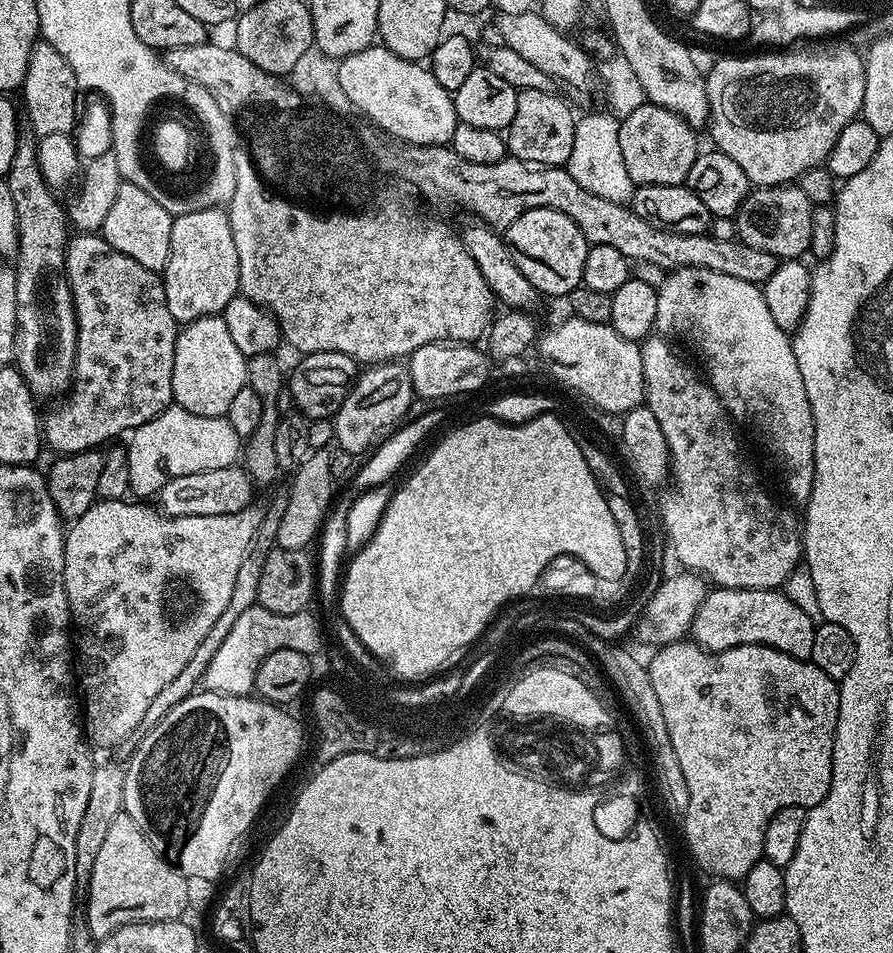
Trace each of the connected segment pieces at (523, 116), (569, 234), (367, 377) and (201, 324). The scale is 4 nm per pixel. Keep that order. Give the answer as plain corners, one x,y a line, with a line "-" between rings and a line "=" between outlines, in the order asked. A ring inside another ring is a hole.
519,90
516,97
518,106
514,118
506,129
506,143
509,153
515,159
524,161
529,166
559,168
567,165
574,145
577,117
572,116
572,108
556,96
555,91
=
549,208
526,210
526,214
514,218
514,222
503,229
502,235
518,270
526,274
537,293
544,295
545,292
548,296
564,298
583,285
586,254
590,245
582,230
578,230
578,226
574,226
566,214
=
389,362
365,367
353,380
352,388
346,394
340,409
336,411
335,443
358,458
371,453
409,415
407,412
412,400
414,401
412,379
403,363
=
223,315
203,316
183,325
176,333
172,399
175,407
206,418
227,416
230,401
247,385
248,357
234,346

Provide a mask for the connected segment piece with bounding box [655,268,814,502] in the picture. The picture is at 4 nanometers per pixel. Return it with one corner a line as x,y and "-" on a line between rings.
677,268
665,275
664,283
658,288
658,318
656,319
655,331
676,342
684,340
685,346
690,351
700,355
700,360
704,363
705,369
703,368
703,371
706,373
706,379
718,394
724,407
727,408
728,415
732,417
733,421
740,423
741,420
742,423
749,424
764,439
764,444
772,451
773,458
788,471
784,476
784,484
788,487
789,494
800,502
807,502
814,486
814,414
810,406
810,398
806,398
806,386
802,386
802,374
798,371
798,358
794,358
789,333
784,332
783,328
775,322
773,315
770,314
763,291
755,284
742,282
742,278
730,278
730,274
718,274
705,268

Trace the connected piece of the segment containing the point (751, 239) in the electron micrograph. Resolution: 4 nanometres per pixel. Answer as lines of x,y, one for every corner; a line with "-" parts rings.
795,183
779,184
773,188
753,187
742,202
742,206
736,211
735,235
746,246
754,246
754,250
766,250
766,254
774,254
781,261
795,260
808,252
813,207
810,198
806,198
806,194
802,194
802,190

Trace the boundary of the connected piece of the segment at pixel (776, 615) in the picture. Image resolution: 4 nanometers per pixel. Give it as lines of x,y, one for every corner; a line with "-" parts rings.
713,587
696,612
691,639
708,652
730,650
734,646
765,644
799,660
809,659
817,625
780,590
742,590

